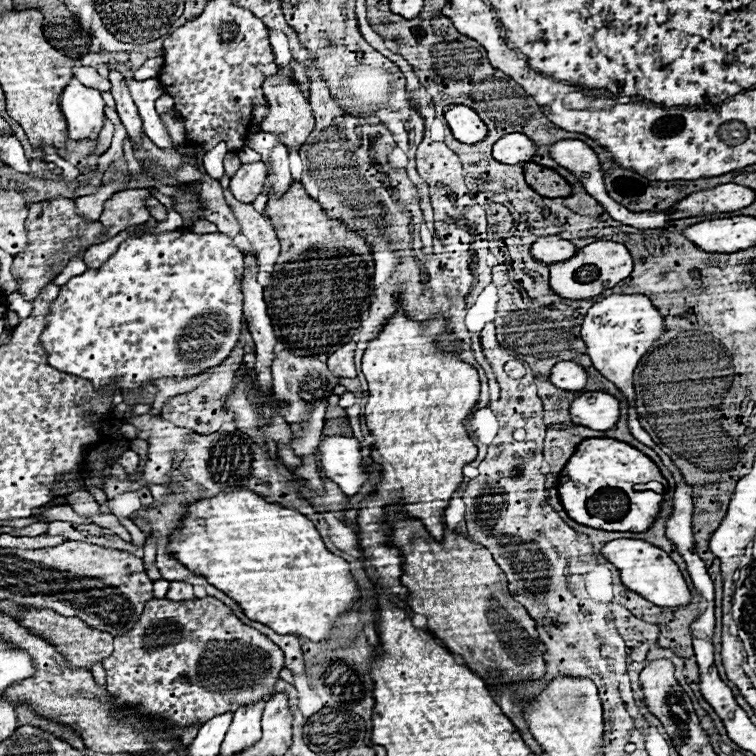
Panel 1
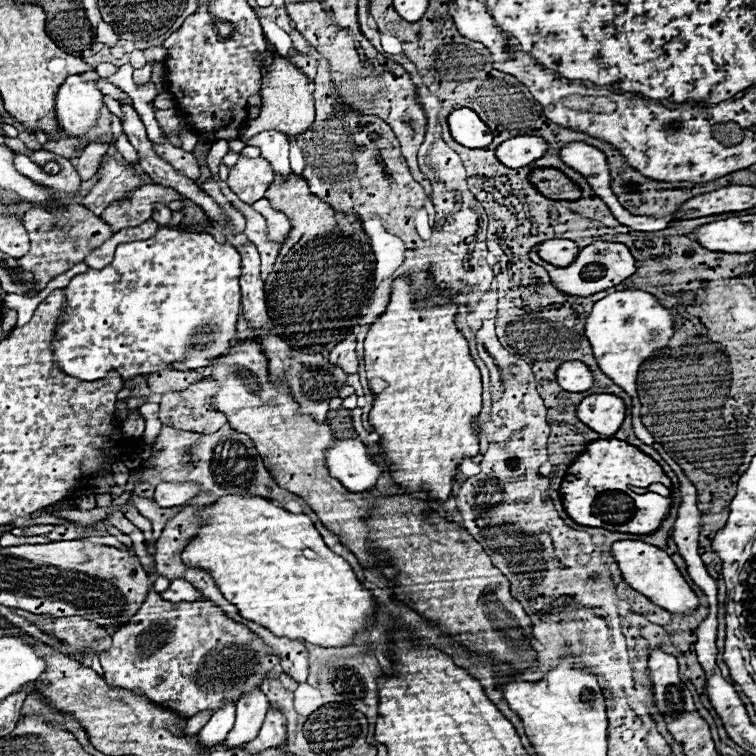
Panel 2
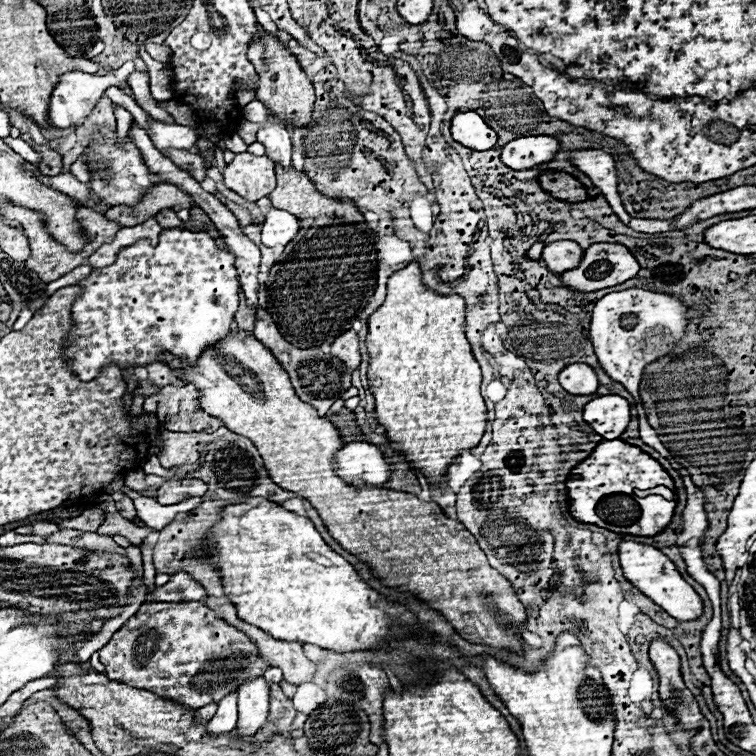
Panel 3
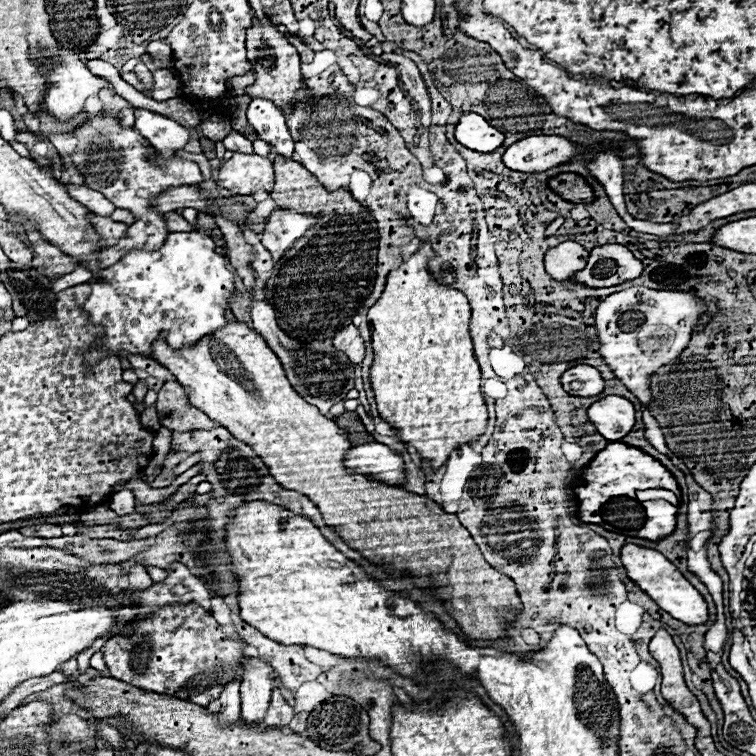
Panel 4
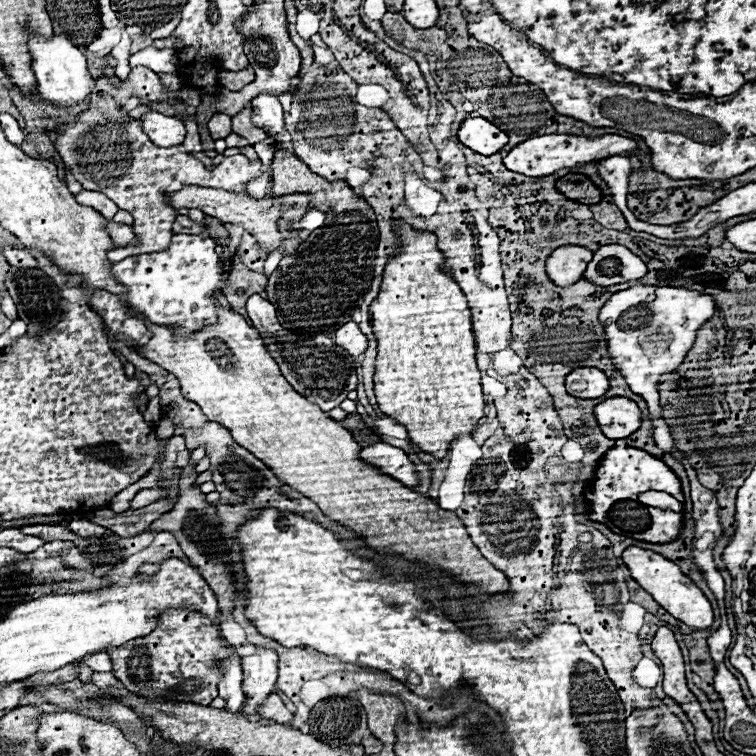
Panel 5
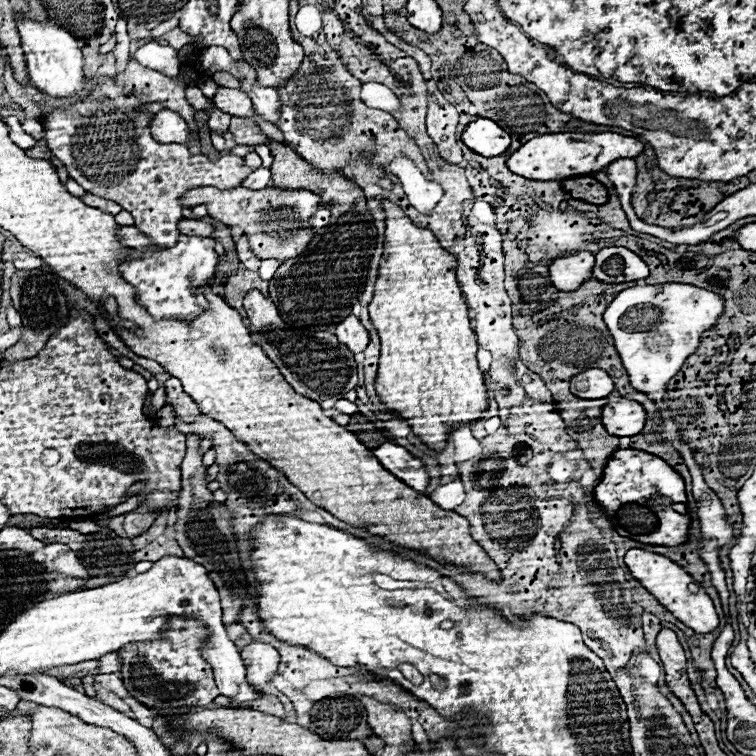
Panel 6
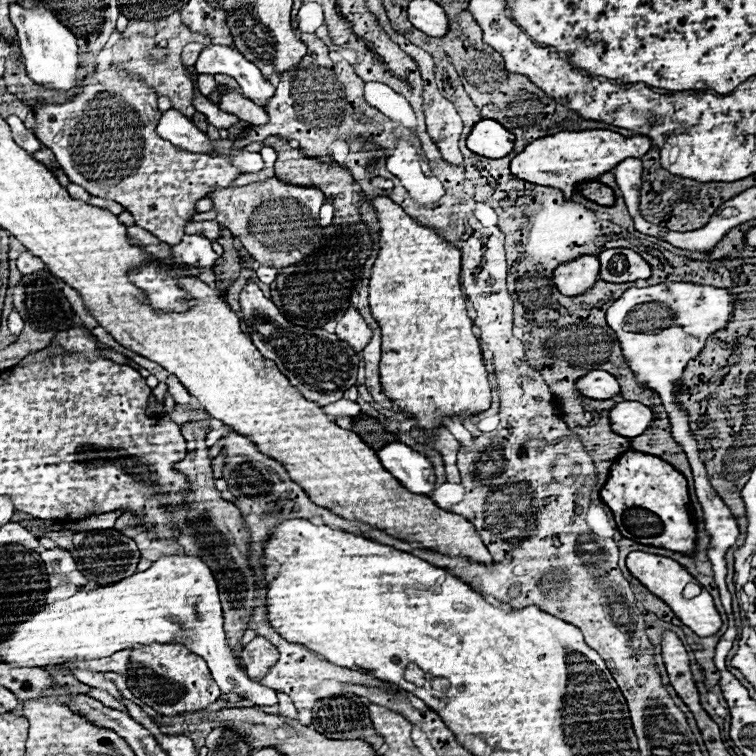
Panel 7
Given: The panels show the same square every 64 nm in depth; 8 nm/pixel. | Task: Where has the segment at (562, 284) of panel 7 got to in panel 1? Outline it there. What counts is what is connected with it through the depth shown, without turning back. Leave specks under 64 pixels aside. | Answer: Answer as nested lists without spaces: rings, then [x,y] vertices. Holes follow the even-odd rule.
[[[544,236],[538,238],[538,242],[532,244],[532,256],[544,264],[554,264],[554,262],[566,262],[574,256],[576,248],[570,240],[558,238],[558,236]]]

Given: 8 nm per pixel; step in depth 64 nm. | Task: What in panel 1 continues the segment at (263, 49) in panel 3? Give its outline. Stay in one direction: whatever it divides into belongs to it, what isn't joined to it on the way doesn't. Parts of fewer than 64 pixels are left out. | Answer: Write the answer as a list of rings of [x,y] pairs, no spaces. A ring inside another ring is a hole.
[[[278,70],[274,76],[268,76],[262,84],[262,90],[264,90],[264,96],[266,96],[266,104],[268,104],[268,114],[266,118],[260,122],[258,130],[264,130],[264,132],[274,132],[276,136],[282,136],[282,142],[292,150],[292,148],[300,148],[308,134],[312,132],[314,128],[314,116],[308,108],[308,98],[304,96],[304,92],[300,90],[300,84],[292,78],[292,76],[286,76],[282,70]]]

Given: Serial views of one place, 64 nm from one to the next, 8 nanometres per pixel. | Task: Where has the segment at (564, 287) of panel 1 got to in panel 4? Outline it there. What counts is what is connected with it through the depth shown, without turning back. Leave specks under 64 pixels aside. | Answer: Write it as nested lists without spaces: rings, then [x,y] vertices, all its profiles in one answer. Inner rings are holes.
[[[604,244],[600,248],[590,250],[590,260],[574,282],[582,282],[590,288],[600,286],[618,286],[626,280],[634,280],[642,276],[644,266],[634,254],[622,244]]]

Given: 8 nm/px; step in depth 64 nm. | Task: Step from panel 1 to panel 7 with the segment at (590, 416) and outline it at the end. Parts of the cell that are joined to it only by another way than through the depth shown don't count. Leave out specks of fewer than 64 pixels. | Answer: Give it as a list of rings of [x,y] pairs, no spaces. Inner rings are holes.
[[[618,402],[610,412],[612,430],[620,436],[634,438],[648,430],[648,426],[654,422],[654,412],[638,402]]]

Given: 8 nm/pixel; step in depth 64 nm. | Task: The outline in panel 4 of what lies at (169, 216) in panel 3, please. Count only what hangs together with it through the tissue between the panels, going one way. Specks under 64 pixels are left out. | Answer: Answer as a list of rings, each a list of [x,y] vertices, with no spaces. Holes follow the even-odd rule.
[[[166,212],[166,216],[170,216],[168,220],[168,228],[170,232],[194,232],[196,228],[192,224],[188,224],[178,212]]]

